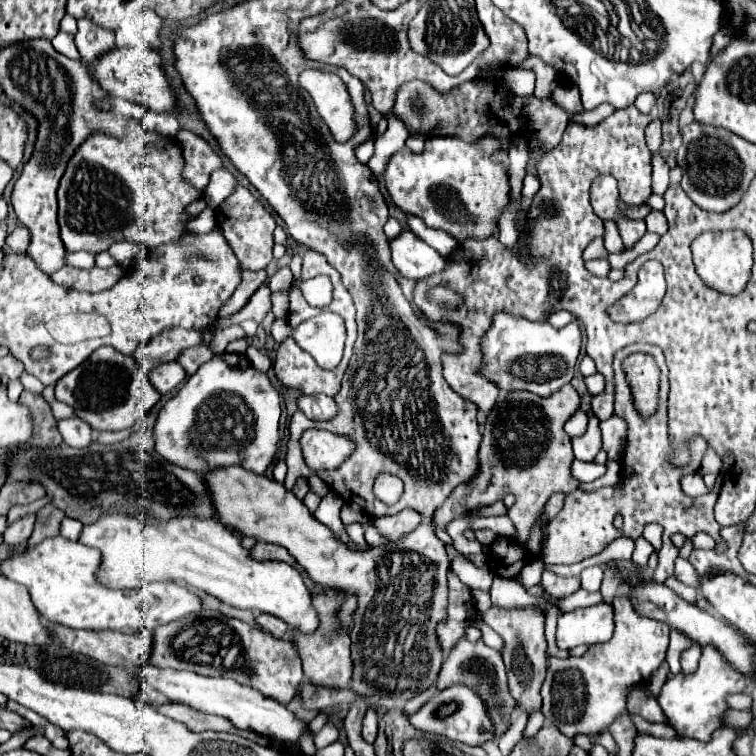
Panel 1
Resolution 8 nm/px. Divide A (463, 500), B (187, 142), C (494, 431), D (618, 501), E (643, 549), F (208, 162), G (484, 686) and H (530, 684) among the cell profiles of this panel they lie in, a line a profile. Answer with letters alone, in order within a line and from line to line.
A C
B F
D
E
G
H

